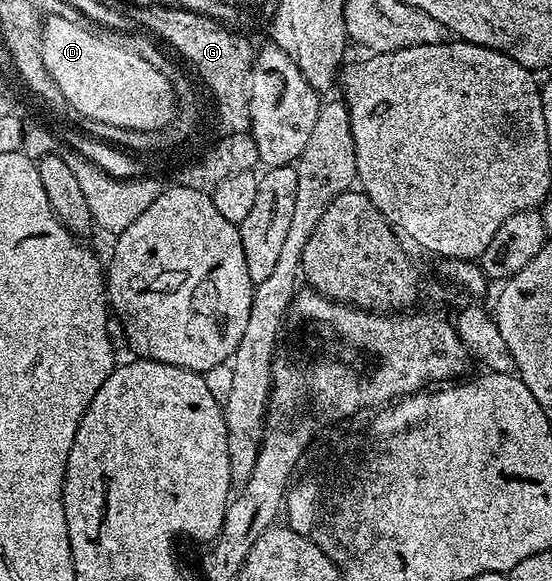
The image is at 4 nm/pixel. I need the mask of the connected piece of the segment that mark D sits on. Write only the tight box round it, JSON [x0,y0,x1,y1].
[42,16,176,133]

